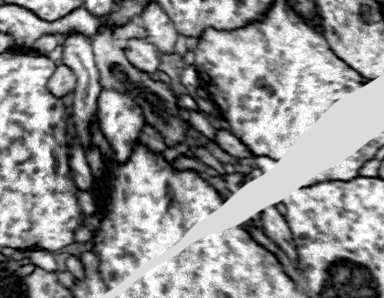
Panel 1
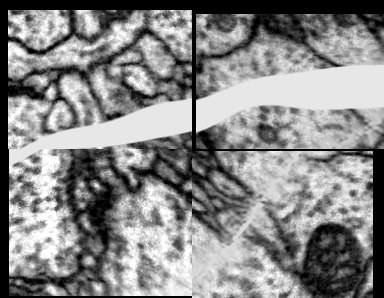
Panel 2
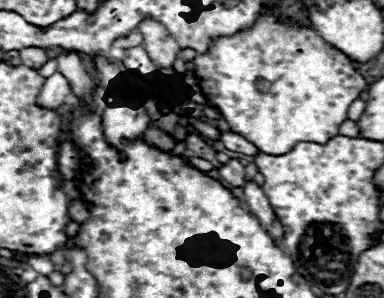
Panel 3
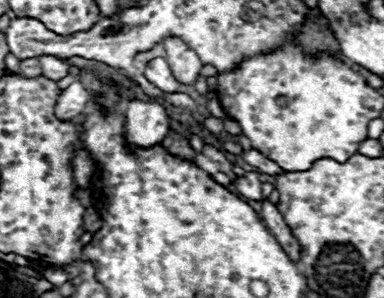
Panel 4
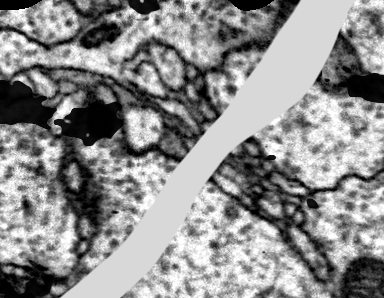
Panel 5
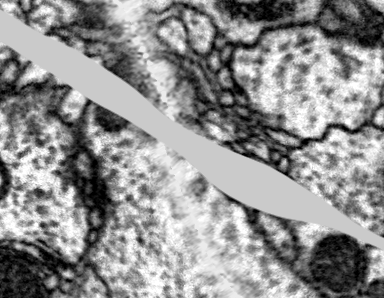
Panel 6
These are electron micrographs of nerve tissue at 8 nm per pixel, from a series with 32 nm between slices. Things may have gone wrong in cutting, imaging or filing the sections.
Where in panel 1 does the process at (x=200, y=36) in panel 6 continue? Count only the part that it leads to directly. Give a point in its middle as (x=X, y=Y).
(x=164, y=35)

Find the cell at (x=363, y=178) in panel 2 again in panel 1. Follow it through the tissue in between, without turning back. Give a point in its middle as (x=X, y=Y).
(x=355, y=244)

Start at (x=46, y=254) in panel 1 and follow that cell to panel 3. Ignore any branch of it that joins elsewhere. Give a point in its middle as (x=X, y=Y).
(x=44, y=265)

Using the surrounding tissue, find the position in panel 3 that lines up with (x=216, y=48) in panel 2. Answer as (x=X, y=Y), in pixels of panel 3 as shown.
(x=219, y=25)

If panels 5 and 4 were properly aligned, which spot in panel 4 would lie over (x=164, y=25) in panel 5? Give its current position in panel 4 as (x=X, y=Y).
(x=187, y=28)

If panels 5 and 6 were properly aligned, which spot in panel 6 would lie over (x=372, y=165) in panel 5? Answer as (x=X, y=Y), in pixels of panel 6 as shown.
(x=358, y=114)

